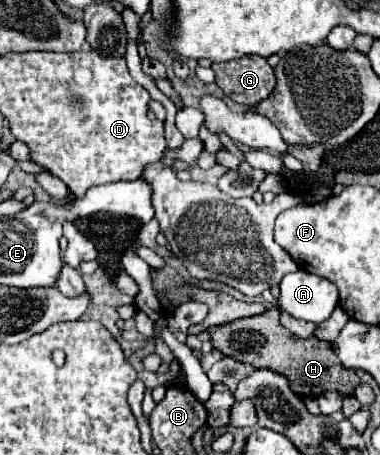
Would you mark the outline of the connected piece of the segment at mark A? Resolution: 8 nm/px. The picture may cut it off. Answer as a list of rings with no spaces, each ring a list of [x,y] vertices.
[[[297,270],[285,274],[281,280],[281,294],[277,300],[279,310],[291,314],[299,320],[323,322],[339,304],[339,292],[335,284],[327,278]]]

